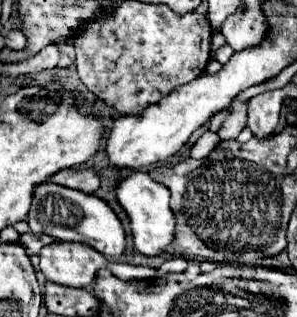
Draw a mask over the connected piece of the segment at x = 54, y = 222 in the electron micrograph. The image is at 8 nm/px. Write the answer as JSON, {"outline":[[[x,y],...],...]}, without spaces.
{"outline":[[[43,181],[35,187],[27,223],[33,233],[47,233],[57,241],[81,241],[105,257],[121,257],[125,249],[125,231],[121,221],[105,201],[83,191],[61,187],[53,181]]]}

